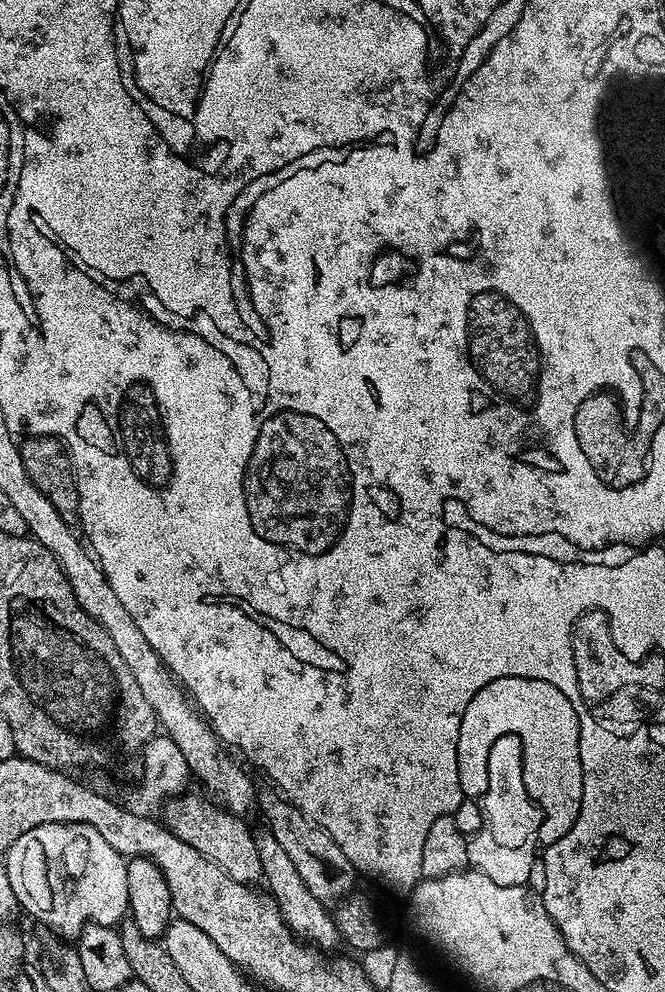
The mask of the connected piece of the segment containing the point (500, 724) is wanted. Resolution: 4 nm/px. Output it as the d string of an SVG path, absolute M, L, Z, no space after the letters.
M498 678L487 686L482 686L474 698L466 706L462 714L462 726L458 726L458 742L456 743L456 773L460 783L460 791L465 797L479 797L485 790L484 772L488 772L488 744L500 736L500 732L520 732L524 736L524 752L532 752L532 756L524 756L528 760L528 780L536 780L536 784L544 784L544 788L536 788L534 800L544 814L539 833L539 843L547 846L562 838L574 826L578 814L583 805L584 759L582 758L582 746L580 744L580 731L578 730L578 718L571 699L560 700L560 696L566 696L562 689L552 687L552 708L548 708L548 682L542 682L538 678L514 678L509 682L506 678Z

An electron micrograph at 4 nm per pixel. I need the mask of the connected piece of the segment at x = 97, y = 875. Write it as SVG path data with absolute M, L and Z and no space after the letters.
M34 826L34 830L26 830L26 834L8 847L6 863L17 905L61 937L79 937L88 924L116 926L125 919L128 912L128 860L114 850L94 826Z

